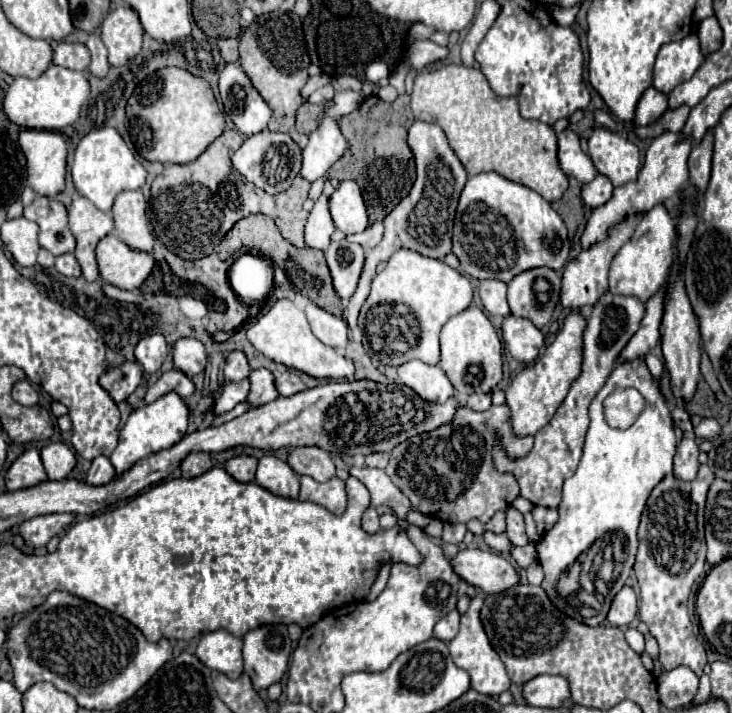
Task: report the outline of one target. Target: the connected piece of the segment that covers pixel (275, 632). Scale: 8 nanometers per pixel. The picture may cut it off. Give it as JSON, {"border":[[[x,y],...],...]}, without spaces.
{"border":[[[272,624],[272,626],[260,626],[256,630],[250,630],[244,636],[244,674],[250,676],[254,690],[266,690],[270,684],[280,682],[288,668],[290,660],[290,638],[288,638],[288,628],[284,624]]]}

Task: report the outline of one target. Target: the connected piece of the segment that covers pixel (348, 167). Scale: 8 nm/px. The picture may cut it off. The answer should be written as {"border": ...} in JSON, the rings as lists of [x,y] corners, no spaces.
{"border":[[[370,96],[360,104],[360,108],[340,120],[340,128],[344,130],[350,148],[348,154],[344,154],[344,158],[340,158],[336,166],[332,166],[330,178],[354,180],[360,186],[370,224],[390,214],[392,208],[408,196],[416,180],[414,156],[410,146],[406,144],[408,128],[412,126],[412,122],[414,116],[408,96],[400,96],[394,104],[386,104],[378,96]]]}

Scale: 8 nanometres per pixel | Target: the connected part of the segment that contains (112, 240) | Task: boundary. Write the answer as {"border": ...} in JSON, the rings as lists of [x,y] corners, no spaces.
{"border":[[[114,234],[100,240],[100,246],[96,246],[96,260],[100,280],[122,290],[140,288],[154,268],[154,258],[150,254],[140,254],[124,246]]]}

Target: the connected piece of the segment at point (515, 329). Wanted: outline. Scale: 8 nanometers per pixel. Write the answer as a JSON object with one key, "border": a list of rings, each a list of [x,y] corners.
{"border":[[[512,314],[504,320],[502,340],[512,358],[524,364],[532,364],[538,358],[540,348],[544,346],[544,334],[536,330],[532,322],[524,318],[512,318]]]}

